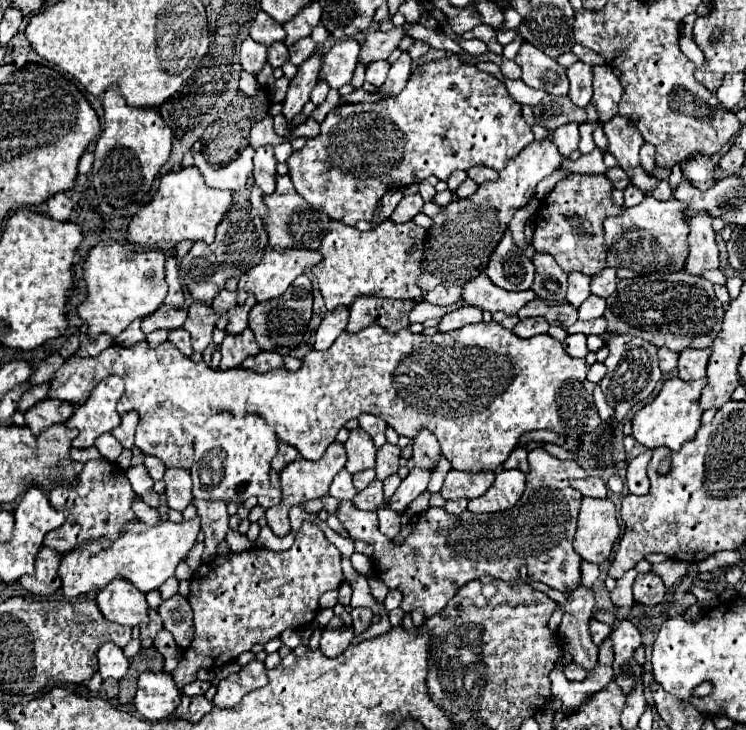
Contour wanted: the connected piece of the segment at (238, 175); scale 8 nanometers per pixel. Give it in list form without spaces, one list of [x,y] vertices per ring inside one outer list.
[[[245,148],[241,152],[241,156],[237,160],[233,160],[231,164],[221,166],[221,168],[211,168],[211,164],[205,160],[203,154],[197,152],[194,155],[194,163],[199,168],[207,186],[237,192],[237,190],[245,188],[245,184],[251,176],[253,154],[255,154],[253,148]]]

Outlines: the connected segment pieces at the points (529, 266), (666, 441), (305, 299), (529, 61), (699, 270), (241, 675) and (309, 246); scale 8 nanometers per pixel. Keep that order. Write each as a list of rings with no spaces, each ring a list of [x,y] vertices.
[[[507,232],[503,236],[503,240],[499,242],[499,246],[495,248],[495,252],[491,254],[491,260],[489,260],[489,266],[485,272],[495,286],[499,286],[503,290],[521,292],[521,290],[531,288],[533,276],[535,276],[535,266],[513,244],[511,232]]]
[[[669,378],[663,384],[657,398],[651,400],[647,406],[643,406],[633,416],[631,436],[649,450],[653,450],[657,446],[665,446],[669,450],[679,450],[683,446],[683,442],[689,442],[697,436],[697,430],[701,426],[703,410],[699,408],[699,396],[701,396],[703,386],[705,386],[705,378],[695,380],[695,382],[683,382],[681,378]]]
[[[301,274],[295,278],[295,282],[285,290],[283,296],[273,298],[271,302],[261,302],[255,304],[251,314],[249,314],[249,328],[255,334],[255,342],[259,344],[261,350],[267,352],[279,352],[279,354],[289,354],[293,348],[297,348],[303,340],[303,334],[307,332],[309,320],[311,320],[311,310],[313,310],[313,294],[311,294],[311,280],[307,274]]]
[[[523,44],[515,56],[515,62],[523,70],[523,82],[535,90],[543,90],[553,96],[565,96],[569,90],[569,80],[565,68],[557,60],[543,54],[533,44]]]
[[[697,214],[689,218],[689,260],[687,260],[687,274],[701,276],[705,270],[719,268],[719,250],[715,244],[715,232],[711,228],[711,218],[707,214]]]
[[[251,660],[237,674],[223,678],[217,686],[217,694],[213,698],[217,708],[233,708],[241,702],[241,698],[257,688],[267,684],[267,668],[261,660]]]
[[[277,176],[277,188],[271,196],[263,198],[265,206],[269,208],[269,216],[265,218],[265,230],[269,234],[269,244],[275,250],[287,248],[305,248],[305,250],[319,250],[323,234],[329,230],[331,218],[321,210],[315,210],[303,196],[297,194],[289,176]]]

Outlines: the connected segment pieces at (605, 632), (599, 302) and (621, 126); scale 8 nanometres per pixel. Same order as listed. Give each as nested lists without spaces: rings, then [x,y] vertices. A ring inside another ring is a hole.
[[[591,618],[591,636],[593,636],[593,642],[599,646],[607,636],[611,634],[611,628],[595,618]]]
[[[589,296],[579,308],[579,320],[595,320],[601,318],[605,312],[605,300],[597,296]]]
[[[617,114],[605,122],[603,130],[609,138],[609,152],[617,158],[619,166],[627,172],[631,182],[645,192],[655,190],[659,186],[659,180],[649,176],[639,164],[639,148],[643,146],[643,138],[637,126],[633,126],[629,118]]]

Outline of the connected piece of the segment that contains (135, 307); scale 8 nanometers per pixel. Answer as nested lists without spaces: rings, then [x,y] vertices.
[[[103,240],[89,252],[83,278],[87,282],[87,300],[79,306],[79,316],[87,324],[91,340],[99,334],[117,338],[133,320],[151,316],[167,296],[165,254],[161,250],[129,252],[115,240]]]

